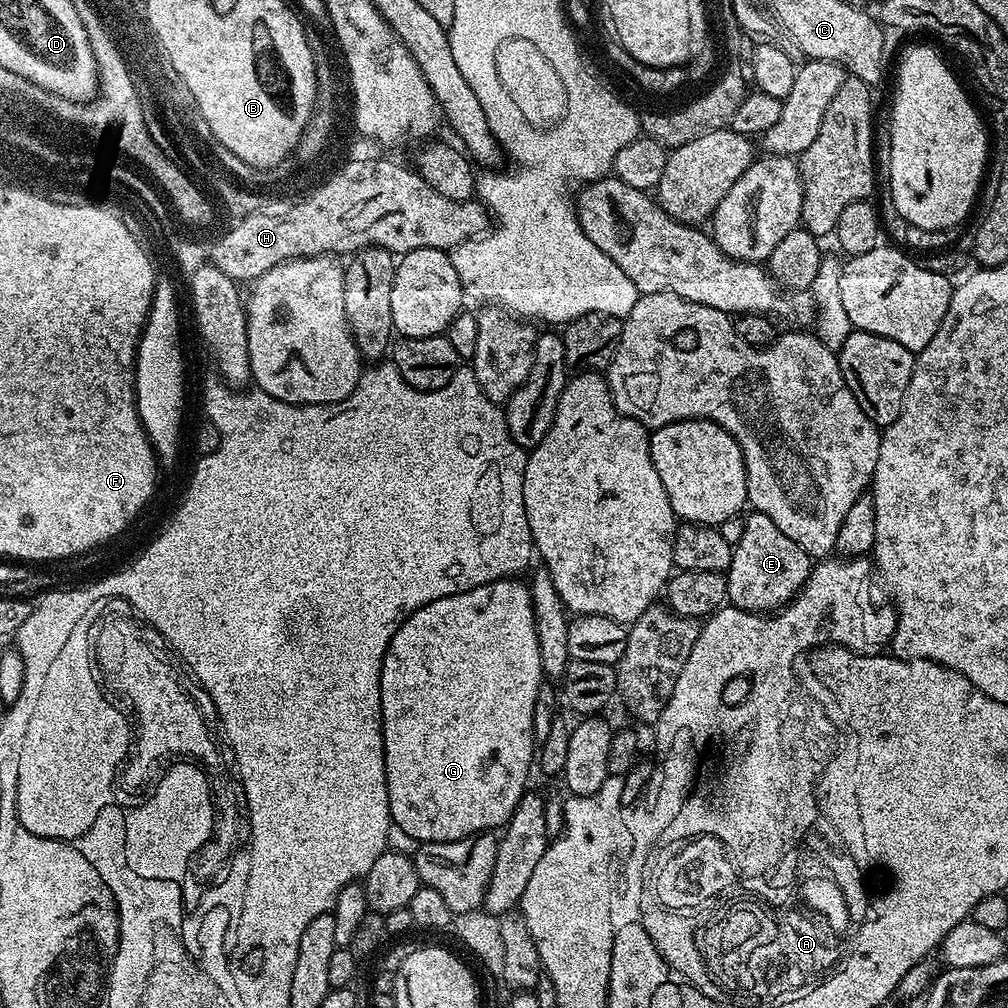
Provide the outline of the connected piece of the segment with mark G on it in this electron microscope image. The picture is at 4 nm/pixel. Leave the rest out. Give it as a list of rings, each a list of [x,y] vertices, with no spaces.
[[[516,578],[495,580],[484,585],[483,588],[471,588],[465,592],[461,592],[458,596],[443,596],[442,598],[438,598],[436,603],[422,606],[414,614],[410,614],[410,618],[406,618],[406,622],[402,622],[402,626],[398,626],[394,638],[390,638],[390,646],[388,647],[387,654],[384,656],[382,670],[380,671],[380,729],[382,730],[382,738],[384,739],[384,769],[386,770],[388,801],[390,802],[390,814],[392,815],[393,825],[397,829],[401,828],[410,839],[416,840],[415,842],[423,842],[425,844],[450,842],[463,836],[474,836],[478,832],[503,829],[508,823],[509,815],[515,812],[518,802],[524,797],[524,793],[529,787],[528,771],[534,768],[534,740],[532,744],[532,736],[534,737],[534,733],[536,732],[536,702],[542,696],[542,692],[540,692],[540,678],[542,679],[544,670],[540,662],[538,634],[536,633],[535,614],[532,609],[529,585],[524,582],[523,584],[519,584],[518,581],[519,579]]]

